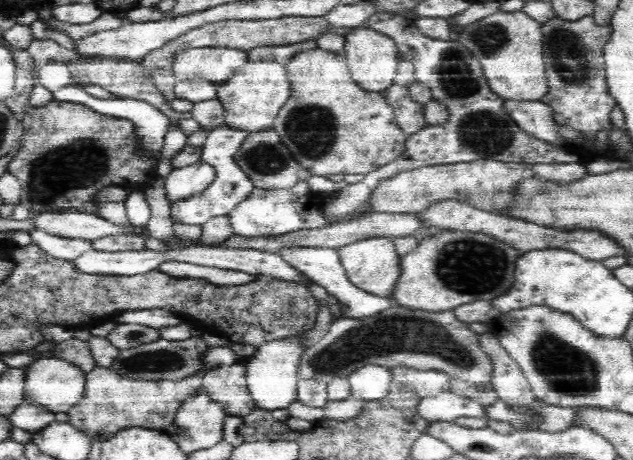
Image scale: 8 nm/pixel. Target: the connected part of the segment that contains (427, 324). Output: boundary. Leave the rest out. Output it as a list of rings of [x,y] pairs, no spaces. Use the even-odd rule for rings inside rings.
[[[394,304],[392,308],[362,320],[334,317],[328,332],[312,347],[305,349],[296,370],[298,383],[316,381],[328,383],[333,378],[347,378],[354,370],[362,366],[374,365],[382,368],[392,366],[410,366],[417,370],[438,370],[478,386],[489,388],[492,383],[493,358],[490,357],[479,341],[479,335],[469,329],[468,324],[460,322],[452,309],[445,311],[427,311],[423,308],[410,308]]]

